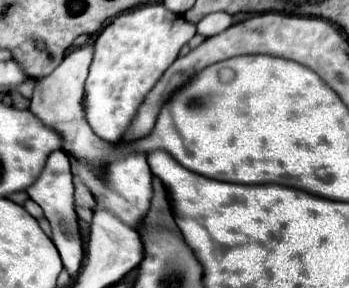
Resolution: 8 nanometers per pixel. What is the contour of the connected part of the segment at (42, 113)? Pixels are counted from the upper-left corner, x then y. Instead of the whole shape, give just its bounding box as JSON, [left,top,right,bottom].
[30,44,112,168]

